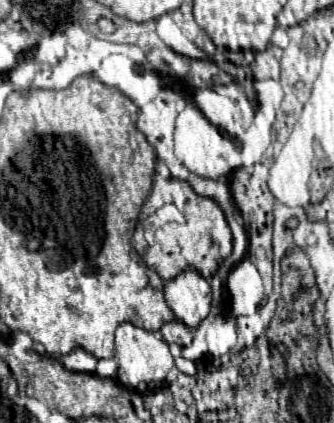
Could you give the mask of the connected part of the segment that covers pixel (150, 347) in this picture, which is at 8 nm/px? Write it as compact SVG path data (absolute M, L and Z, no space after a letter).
M129 322L121 324L115 330L115 356L113 356L113 360L117 362L117 380L127 388L139 388L143 384L161 382L167 378L169 370L175 366L173 356L169 352L169 346L159 334L137 328Z

